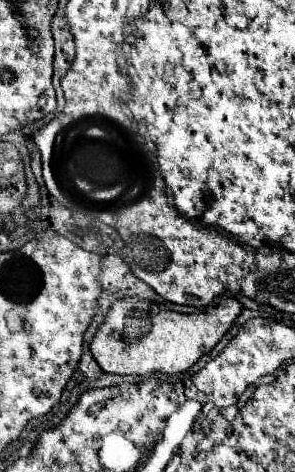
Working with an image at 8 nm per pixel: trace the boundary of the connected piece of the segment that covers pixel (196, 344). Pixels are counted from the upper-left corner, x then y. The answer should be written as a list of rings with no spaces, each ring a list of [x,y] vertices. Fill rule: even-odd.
[[[126,297],[116,301],[98,333],[90,343],[90,351],[102,371],[118,375],[146,375],[146,373],[182,373],[190,369],[206,351],[210,351],[232,327],[240,315],[242,305],[238,299],[226,299],[222,305],[204,313],[188,315],[160,307],[158,311],[150,301]]]

